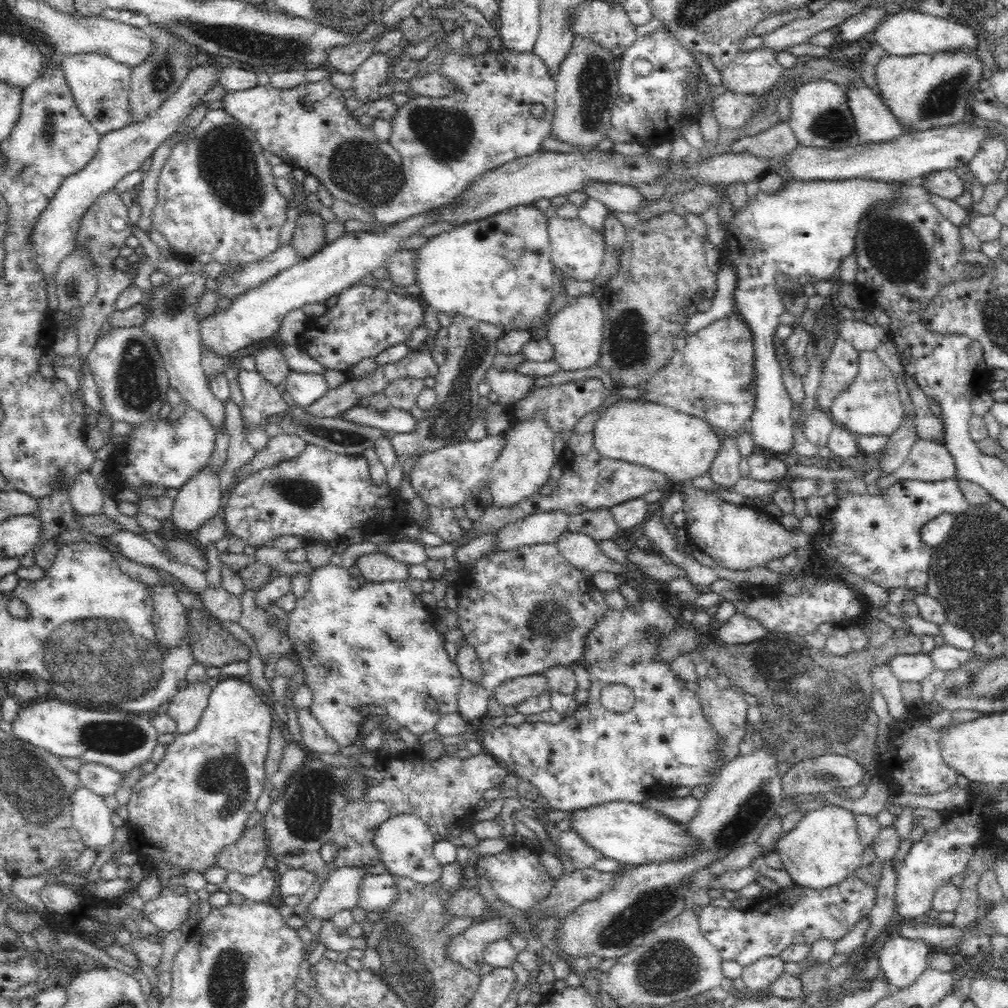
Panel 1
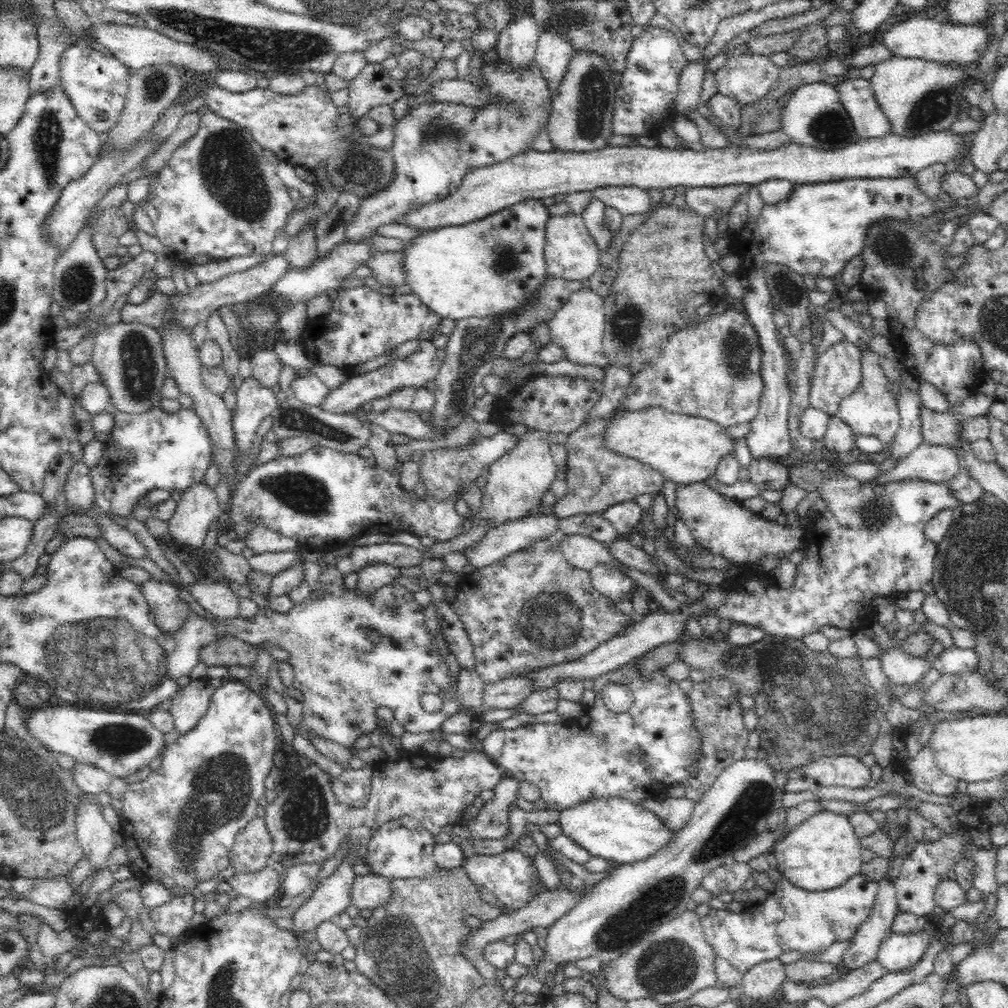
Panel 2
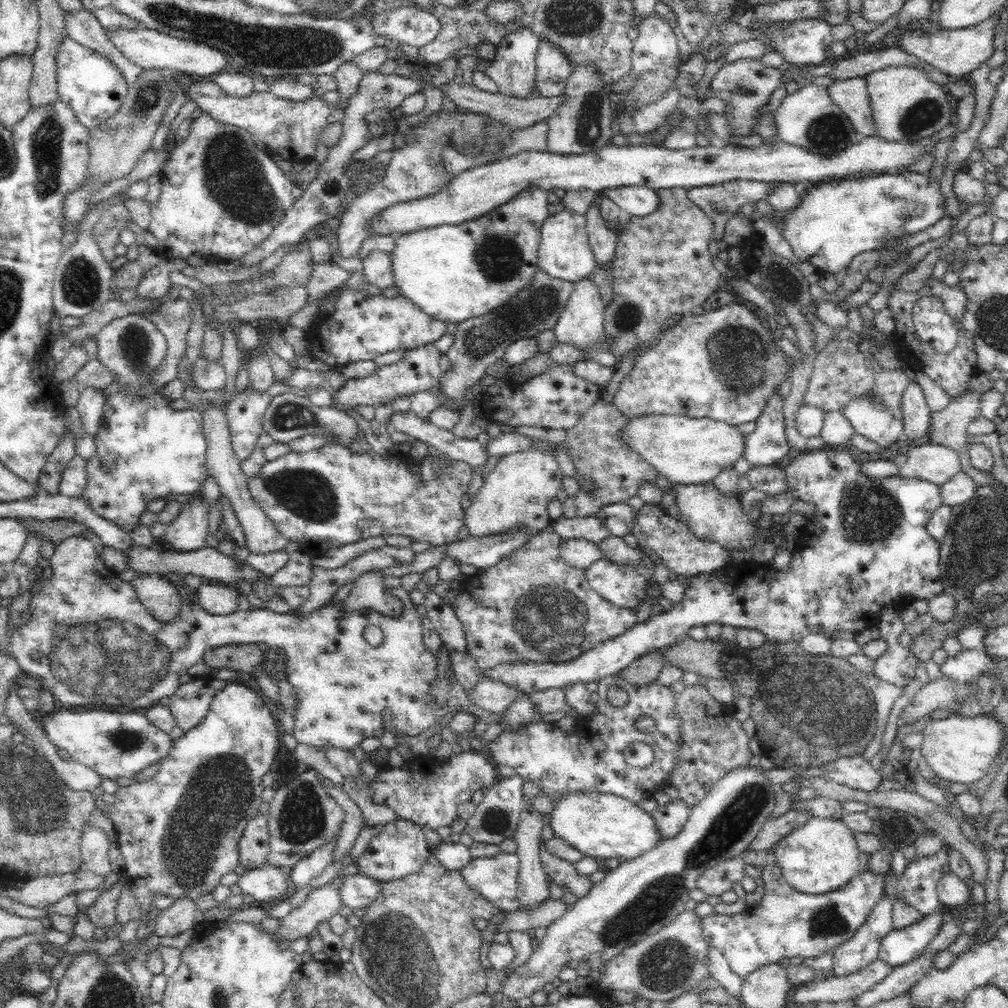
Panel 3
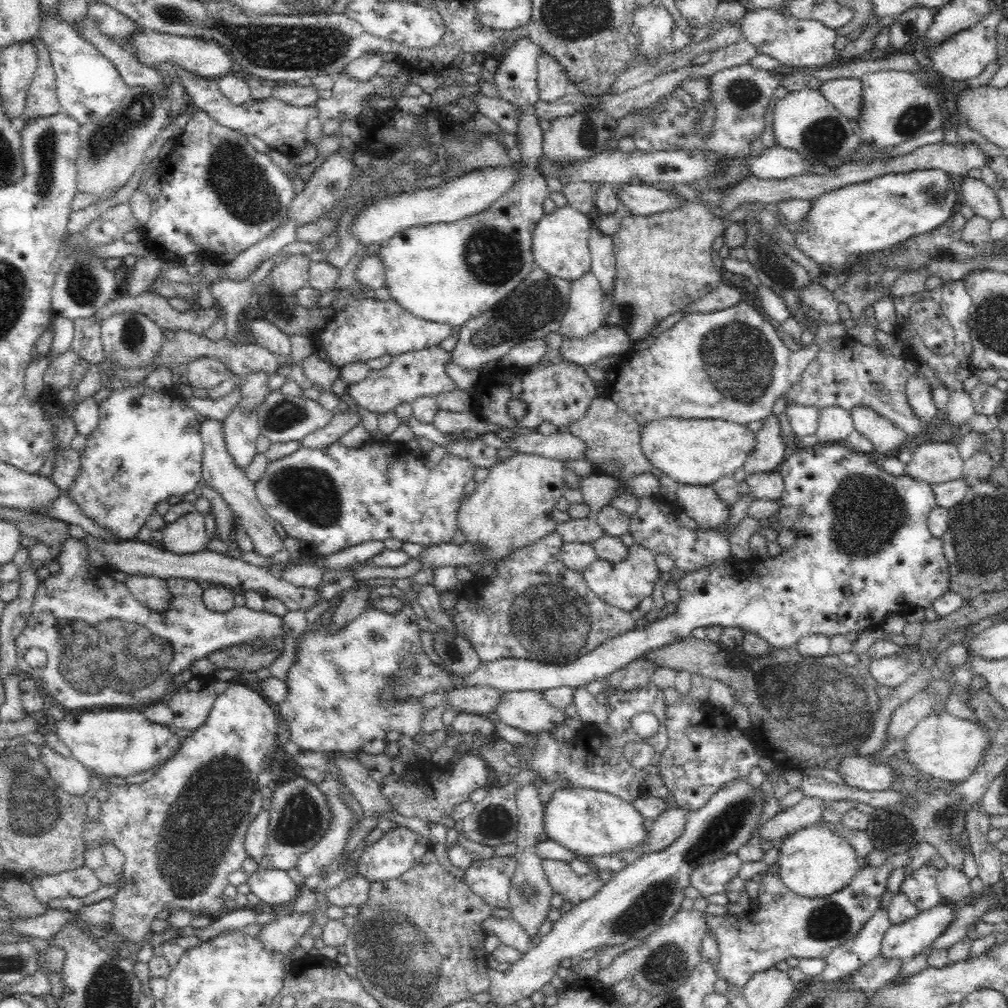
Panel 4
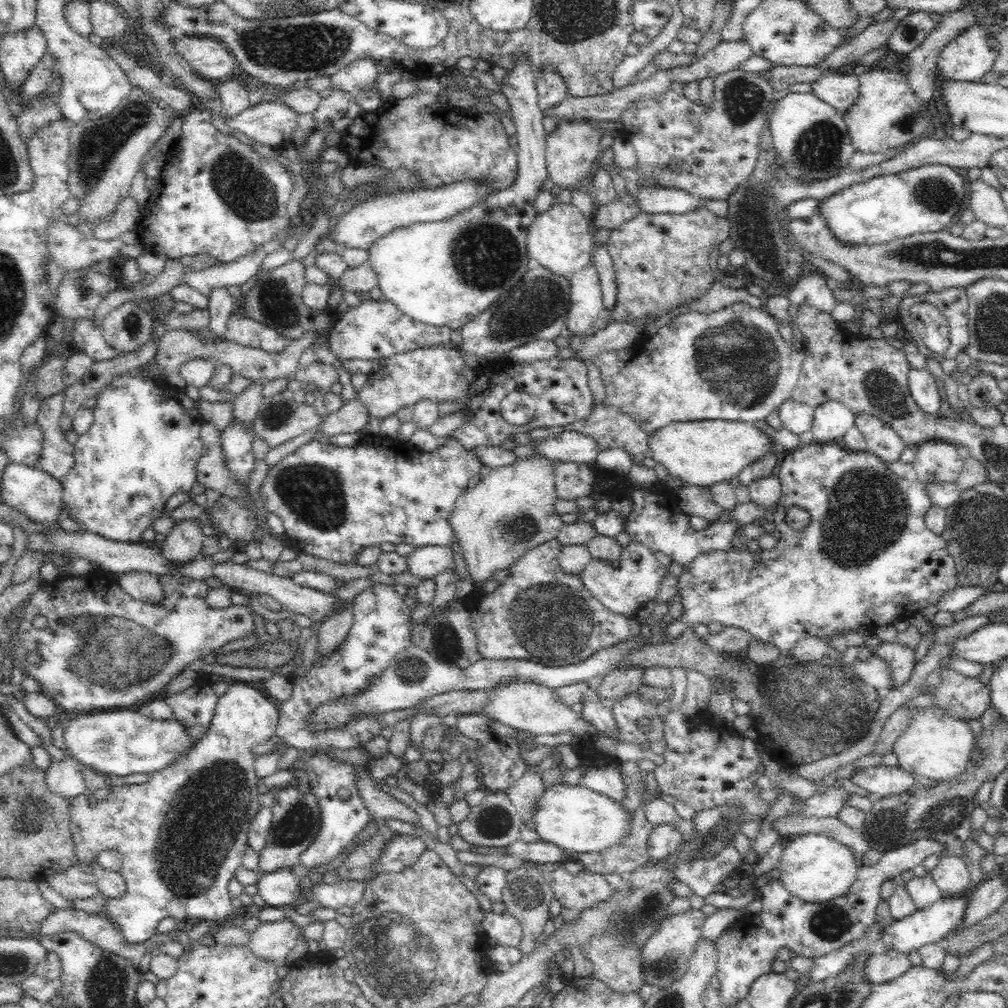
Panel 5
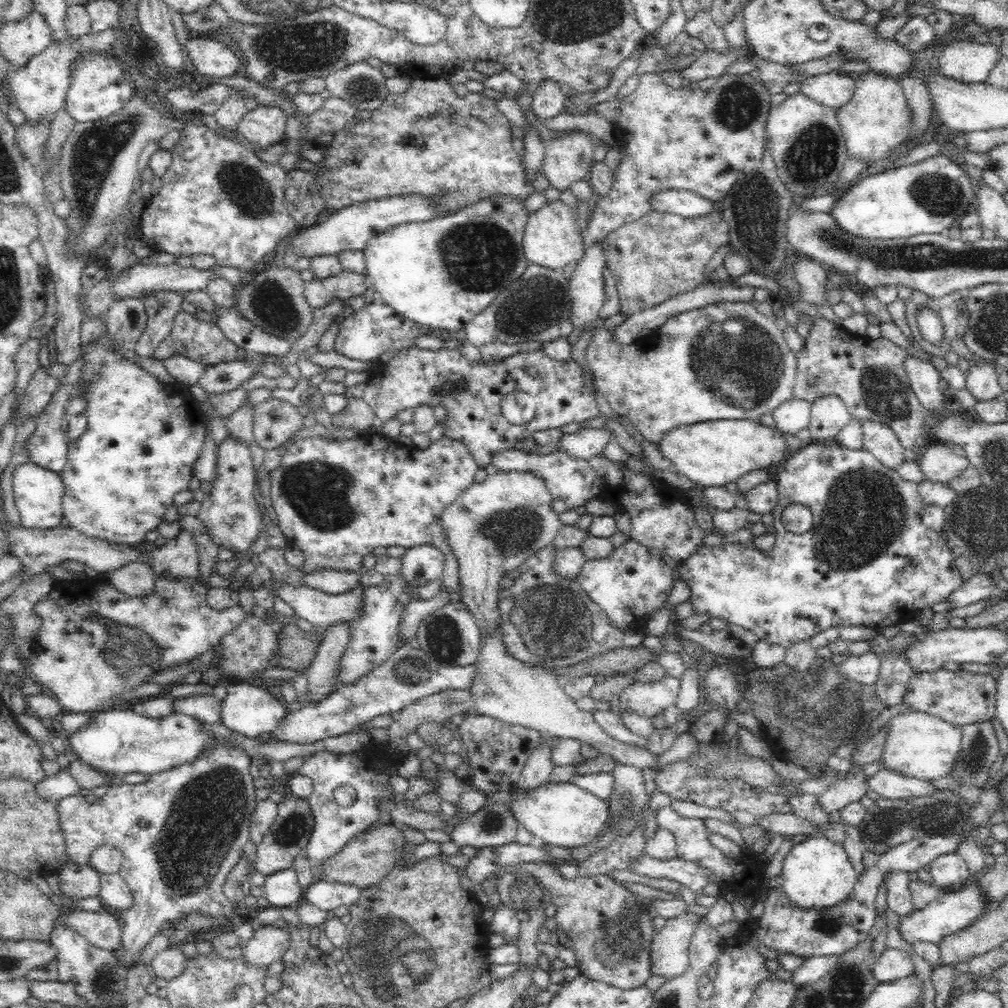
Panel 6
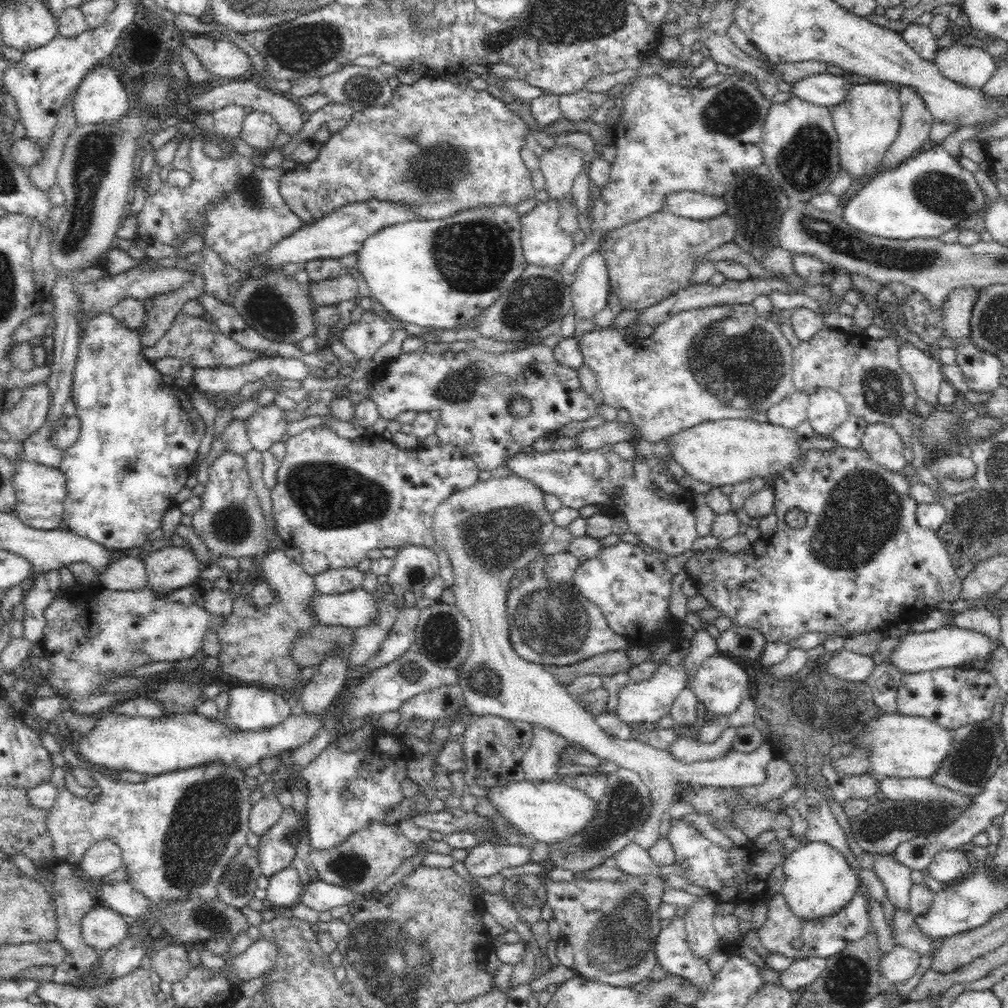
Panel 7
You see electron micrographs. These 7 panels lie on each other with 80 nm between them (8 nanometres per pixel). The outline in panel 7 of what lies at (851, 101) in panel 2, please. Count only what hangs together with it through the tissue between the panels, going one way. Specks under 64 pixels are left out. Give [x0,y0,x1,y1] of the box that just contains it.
[791,71,852,108]

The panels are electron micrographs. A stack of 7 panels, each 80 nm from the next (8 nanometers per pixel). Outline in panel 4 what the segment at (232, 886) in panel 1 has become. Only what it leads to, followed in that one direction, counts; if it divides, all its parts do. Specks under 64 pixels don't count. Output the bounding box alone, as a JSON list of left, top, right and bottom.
[245,868,300,907]

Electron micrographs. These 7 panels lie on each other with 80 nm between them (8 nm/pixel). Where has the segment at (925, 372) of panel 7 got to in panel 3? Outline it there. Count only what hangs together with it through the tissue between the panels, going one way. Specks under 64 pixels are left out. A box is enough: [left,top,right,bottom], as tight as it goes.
[900,382,930,446]

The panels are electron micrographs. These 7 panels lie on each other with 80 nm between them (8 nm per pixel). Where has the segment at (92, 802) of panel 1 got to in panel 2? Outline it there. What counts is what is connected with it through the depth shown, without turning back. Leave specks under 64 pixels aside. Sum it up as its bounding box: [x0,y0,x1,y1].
[76,792,117,870]

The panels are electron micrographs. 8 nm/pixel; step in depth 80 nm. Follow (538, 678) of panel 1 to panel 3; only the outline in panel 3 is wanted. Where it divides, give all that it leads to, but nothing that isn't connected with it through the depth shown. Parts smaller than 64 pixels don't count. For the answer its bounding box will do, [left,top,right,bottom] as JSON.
[468,678,527,715]

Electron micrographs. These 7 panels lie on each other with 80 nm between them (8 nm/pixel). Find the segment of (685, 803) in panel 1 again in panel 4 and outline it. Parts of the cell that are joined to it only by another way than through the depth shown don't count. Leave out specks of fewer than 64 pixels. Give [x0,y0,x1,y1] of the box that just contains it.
[645,806,688,852]

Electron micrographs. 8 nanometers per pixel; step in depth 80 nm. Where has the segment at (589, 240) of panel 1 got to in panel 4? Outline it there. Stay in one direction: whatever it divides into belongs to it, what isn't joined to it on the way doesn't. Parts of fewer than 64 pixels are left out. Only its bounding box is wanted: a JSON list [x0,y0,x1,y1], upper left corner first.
[532,206,591,282]

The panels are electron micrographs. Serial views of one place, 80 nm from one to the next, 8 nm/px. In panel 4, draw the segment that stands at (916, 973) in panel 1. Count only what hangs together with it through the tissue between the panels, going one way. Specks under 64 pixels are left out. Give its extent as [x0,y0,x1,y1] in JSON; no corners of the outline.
[881,904,960,960]

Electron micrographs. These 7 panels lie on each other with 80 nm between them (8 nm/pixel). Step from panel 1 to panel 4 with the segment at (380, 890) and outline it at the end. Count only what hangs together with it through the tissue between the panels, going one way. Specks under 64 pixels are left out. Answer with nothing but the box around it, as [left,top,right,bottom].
[325,873,371,907]

